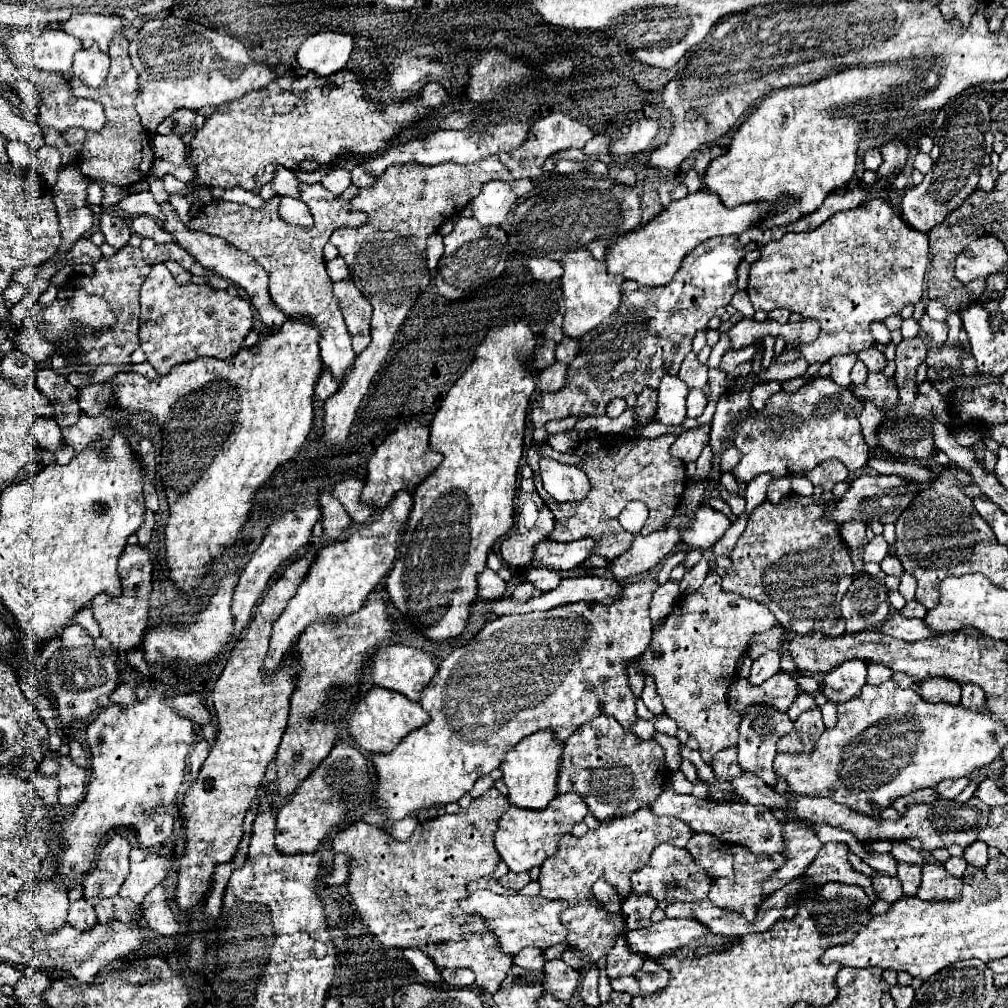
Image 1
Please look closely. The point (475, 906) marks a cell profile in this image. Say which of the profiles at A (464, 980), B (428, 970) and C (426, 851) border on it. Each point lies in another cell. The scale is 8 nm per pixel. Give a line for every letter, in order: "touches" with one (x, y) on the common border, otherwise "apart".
A: apart
B: apart
C: touches (487, 926)

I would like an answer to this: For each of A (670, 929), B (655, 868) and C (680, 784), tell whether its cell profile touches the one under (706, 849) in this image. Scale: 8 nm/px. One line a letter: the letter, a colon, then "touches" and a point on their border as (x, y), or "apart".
A: apart
B: touches (699, 865)
C: apart

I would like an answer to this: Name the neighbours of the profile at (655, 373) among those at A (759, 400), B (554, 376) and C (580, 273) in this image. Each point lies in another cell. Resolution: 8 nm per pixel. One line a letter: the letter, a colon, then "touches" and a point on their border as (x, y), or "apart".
A: apart
B: touches (560, 388)
C: touches (609, 315)

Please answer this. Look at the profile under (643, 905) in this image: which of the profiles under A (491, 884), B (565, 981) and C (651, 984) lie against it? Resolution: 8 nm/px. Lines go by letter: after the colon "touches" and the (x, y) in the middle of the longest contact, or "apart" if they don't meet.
A: apart
B: apart
C: apart

